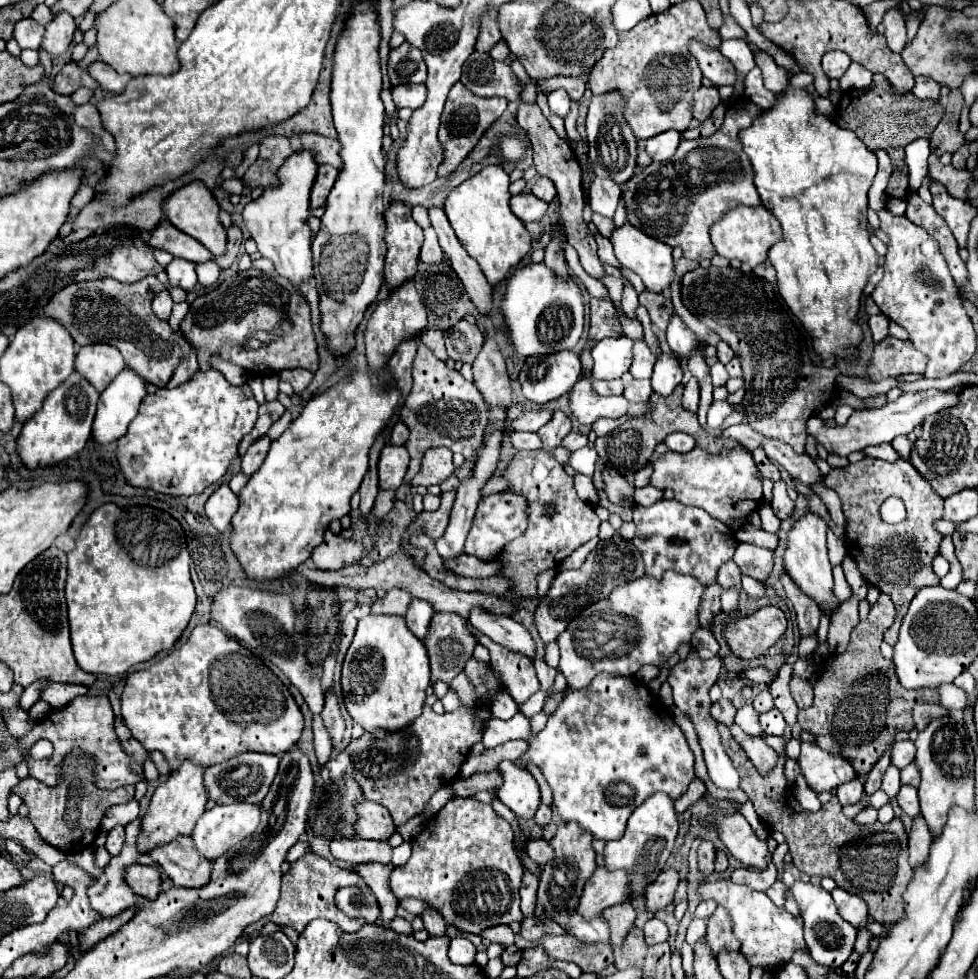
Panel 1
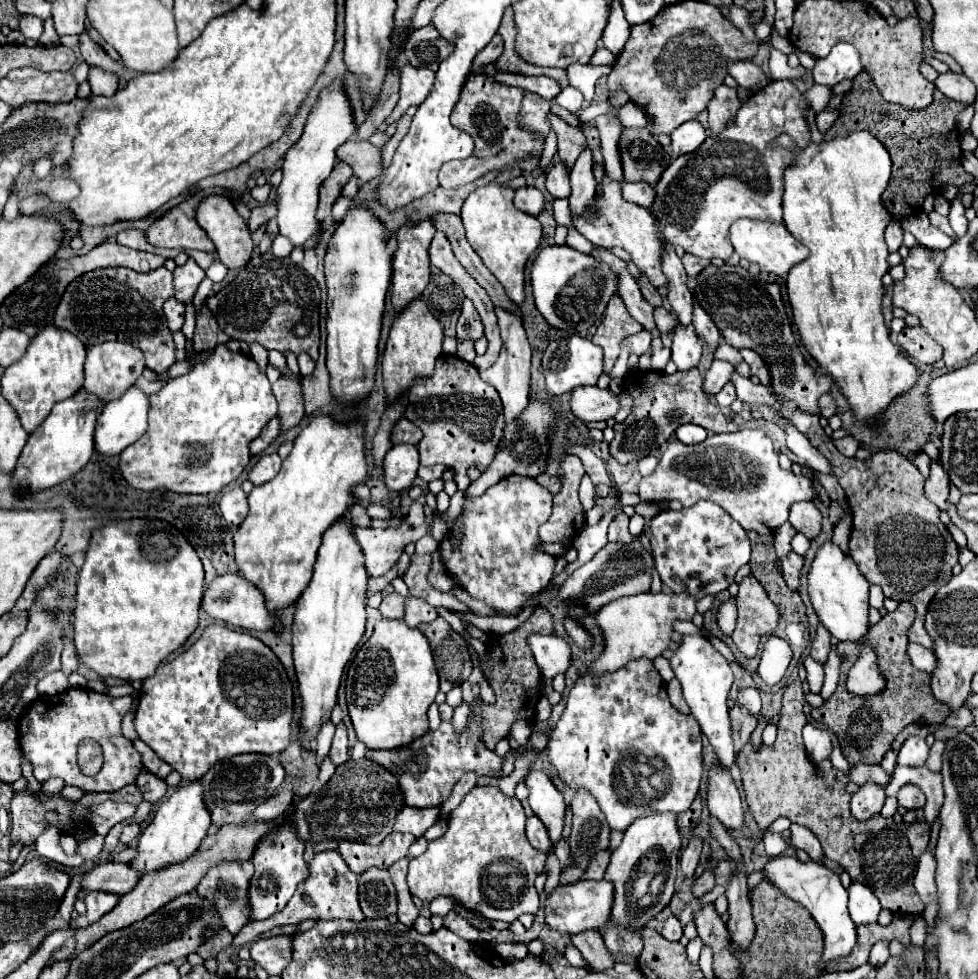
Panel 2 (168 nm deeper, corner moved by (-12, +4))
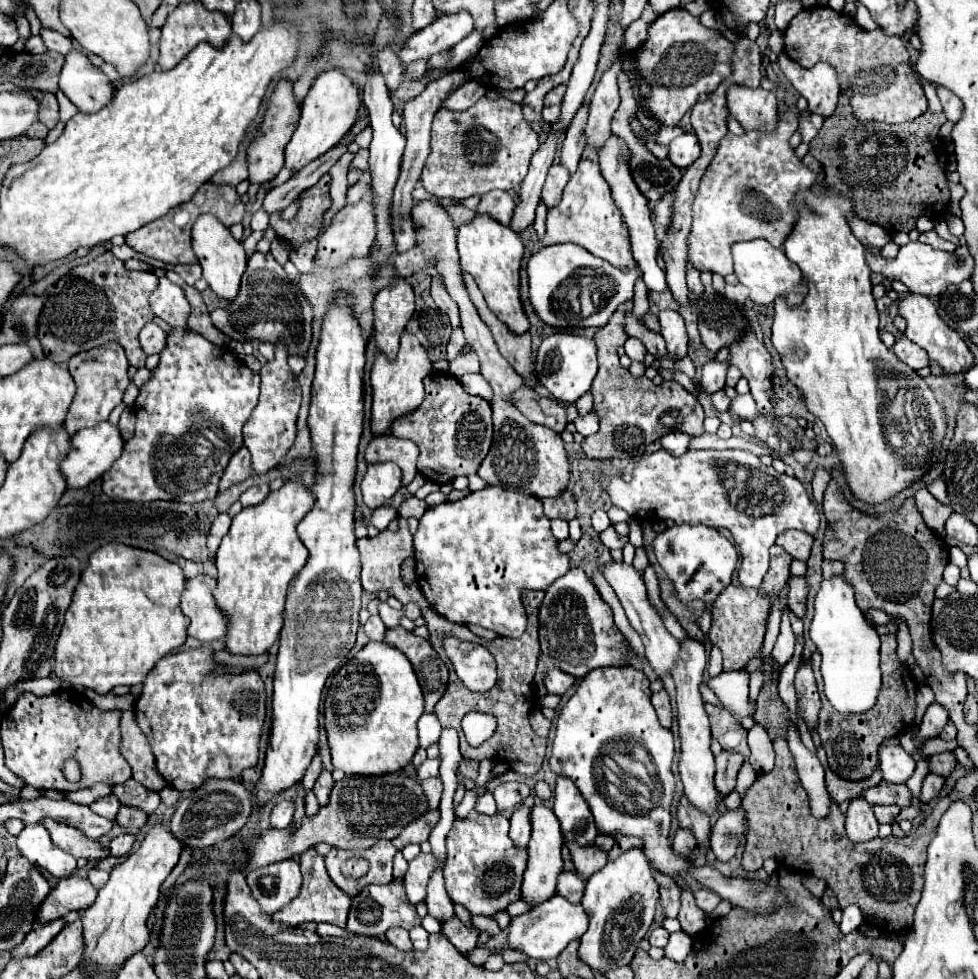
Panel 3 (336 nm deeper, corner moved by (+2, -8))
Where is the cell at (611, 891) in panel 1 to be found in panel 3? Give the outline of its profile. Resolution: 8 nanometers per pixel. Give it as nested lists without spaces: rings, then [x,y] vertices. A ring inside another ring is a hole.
[[[553,896],[553,898],[537,904],[537,908],[533,908],[531,912],[511,918],[509,944],[511,944],[511,948],[515,948],[535,960],[557,958],[571,940],[579,940],[585,934],[587,924],[589,924],[589,916],[581,904],[573,904],[563,896]]]

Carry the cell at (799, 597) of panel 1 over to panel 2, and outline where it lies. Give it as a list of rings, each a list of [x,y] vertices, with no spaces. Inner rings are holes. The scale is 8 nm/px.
[[[819,624],[819,630],[817,630],[817,636],[811,644],[811,652],[809,656],[819,662],[819,664],[825,664],[827,662],[827,656],[829,656],[829,650],[831,650],[831,634],[827,632],[827,628],[823,624]]]

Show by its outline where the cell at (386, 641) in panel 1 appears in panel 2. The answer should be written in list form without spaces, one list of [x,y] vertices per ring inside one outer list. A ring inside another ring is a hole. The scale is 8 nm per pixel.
[[[381,620],[371,638],[357,650],[347,672],[345,692],[357,740],[369,750],[391,750],[411,744],[411,740],[417,740],[429,730],[427,710],[439,692],[439,676],[427,638],[417,628],[409,628],[403,620]]]

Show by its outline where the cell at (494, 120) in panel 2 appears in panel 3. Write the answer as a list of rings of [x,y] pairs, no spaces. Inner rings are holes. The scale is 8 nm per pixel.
[[[487,96],[479,98],[471,108],[463,112],[441,108],[433,120],[433,140],[431,140],[431,160],[425,164],[421,174],[421,186],[439,198],[469,198],[473,194],[485,194],[491,190],[511,190],[517,188],[527,176],[531,156],[539,148],[539,136],[525,122],[521,106],[499,98],[489,100]]]

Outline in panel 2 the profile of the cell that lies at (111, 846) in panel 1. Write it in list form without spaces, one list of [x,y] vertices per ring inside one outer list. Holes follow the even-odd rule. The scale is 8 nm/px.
[[[129,824],[129,826],[125,826],[125,828],[123,828],[121,842],[123,842],[123,844],[127,844],[127,846],[131,846],[131,844],[135,844],[135,840],[137,840],[137,836],[139,836],[139,834],[141,834],[139,824]]]

